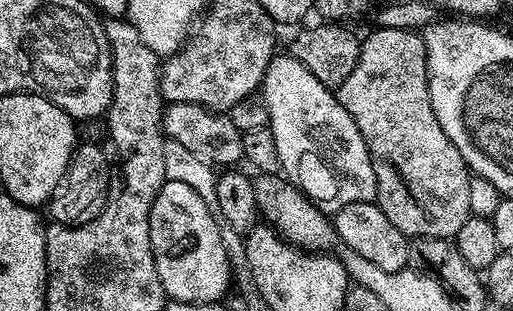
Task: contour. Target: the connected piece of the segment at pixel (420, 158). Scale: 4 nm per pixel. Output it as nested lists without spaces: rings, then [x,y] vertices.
[[[378,27],[375,30],[375,33],[370,33],[367,37],[363,36],[361,38],[360,59],[356,59],[356,67],[352,67],[352,75],[348,75],[348,79],[344,79],[344,83],[338,86],[336,90],[338,102],[342,104],[344,111],[348,111],[348,115],[352,115],[352,119],[368,147],[368,155],[372,159],[372,171],[376,171],[376,187],[378,188],[376,203],[382,208],[384,215],[388,215],[388,219],[392,219],[392,224],[408,239],[416,237],[453,239],[460,231],[460,227],[464,227],[464,223],[472,216],[468,207],[468,183],[472,174],[466,168],[460,151],[456,151],[452,139],[448,139],[448,135],[444,135],[444,131],[432,111],[432,99],[428,91],[430,76],[426,73],[426,48],[422,42],[422,34],[413,29],[384,29]]]

